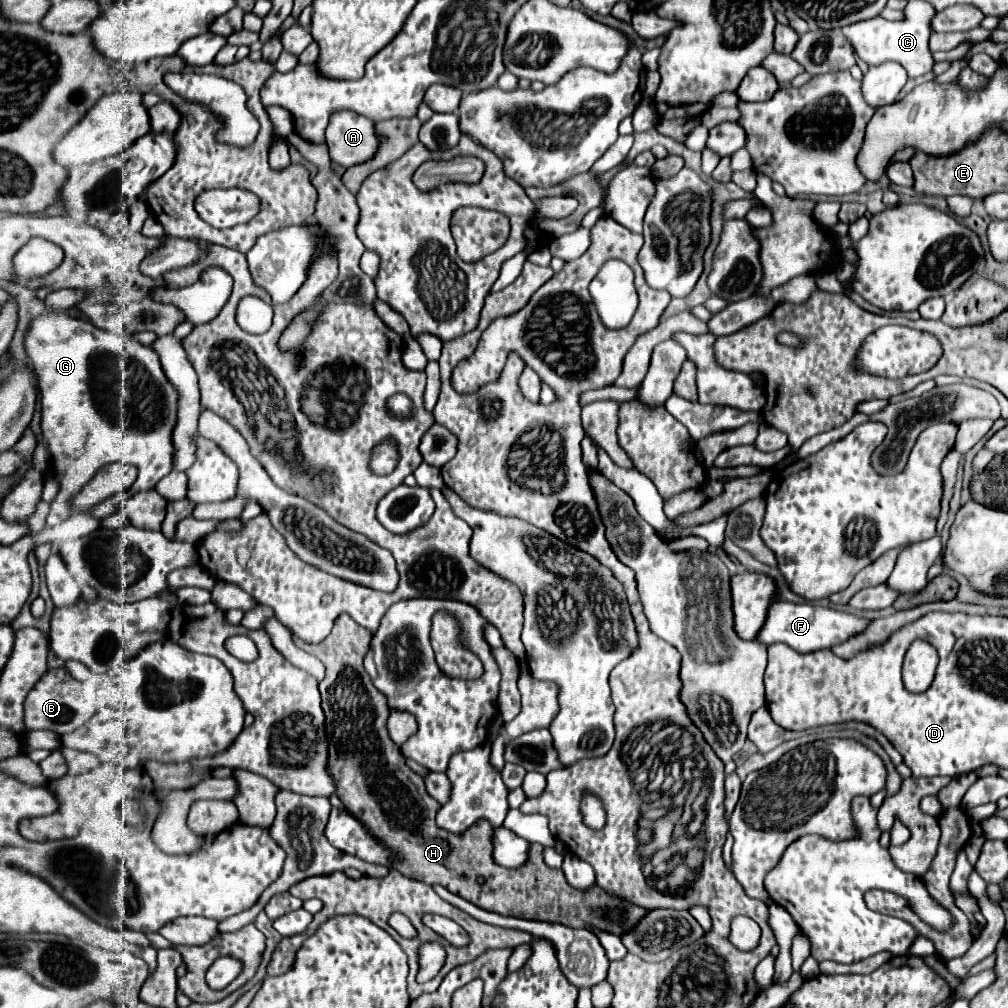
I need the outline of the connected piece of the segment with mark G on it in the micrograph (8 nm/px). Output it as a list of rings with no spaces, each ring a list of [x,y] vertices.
[[[50,311],[30,321],[26,329],[24,347],[38,375],[38,391],[42,395],[42,431],[50,449],[50,459],[52,459],[50,465],[62,475],[60,491],[50,505],[50,515],[46,519],[46,525],[62,523],[72,515],[74,511],[72,497],[80,493],[82,487],[104,465],[122,461],[138,469],[138,479],[134,481],[130,495],[154,489],[154,485],[172,471],[170,433],[176,423],[178,395],[176,389],[164,377],[158,355],[150,347],[142,345],[136,339],[126,339],[116,333],[102,331],[90,321]]]

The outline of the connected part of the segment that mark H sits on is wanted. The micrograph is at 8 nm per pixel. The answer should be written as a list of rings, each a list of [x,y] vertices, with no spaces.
[[[340,613],[326,641],[308,645],[294,633],[292,639],[296,647],[316,655],[326,665],[320,693],[330,741],[328,767],[336,779],[336,795],[346,809],[364,823],[372,837],[394,853],[392,869],[428,885],[444,885],[450,893],[488,911],[554,921],[568,927],[586,927],[592,923],[620,935],[622,931],[632,929],[646,913],[646,909],[638,905],[612,899],[596,885],[586,893],[572,889],[566,883],[562,869],[550,869],[544,863],[542,847],[536,843],[530,845],[528,861],[520,869],[506,869],[494,863],[490,841],[492,825],[486,819],[476,821],[476,825],[464,833],[440,829],[436,825],[436,809],[440,809],[440,803],[436,803],[434,797],[428,797],[424,781],[404,765],[400,747],[386,731],[388,703],[384,693],[372,685],[370,675],[364,671],[362,659],[370,649],[372,633],[356,625],[346,613]]]

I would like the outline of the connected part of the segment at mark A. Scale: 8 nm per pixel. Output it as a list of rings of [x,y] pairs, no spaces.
[[[336,111],[326,129],[326,143],[330,159],[342,167],[368,161],[378,149],[378,135],[374,135],[374,121],[352,111]]]

